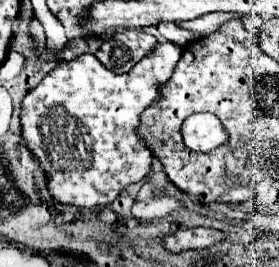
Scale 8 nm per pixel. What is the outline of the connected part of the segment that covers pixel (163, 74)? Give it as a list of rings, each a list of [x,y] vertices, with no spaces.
[[[158,43],[156,51],[142,59],[142,63],[136,63],[136,67],[132,67],[124,75],[116,75],[102,67],[102,63],[98,63],[98,59],[92,53],[86,53],[76,57],[74,61],[56,65],[40,81],[40,85],[24,97],[20,111],[20,135],[24,147],[34,155],[40,169],[46,169],[50,173],[50,179],[46,179],[46,187],[54,201],[62,205],[88,209],[104,207],[112,203],[126,185],[138,183],[150,173],[152,153],[140,143],[134,131],[140,123],[140,113],[160,99],[160,85],[166,83],[166,79],[170,79],[174,63],[178,63],[180,55],[182,49],[176,43]]]

